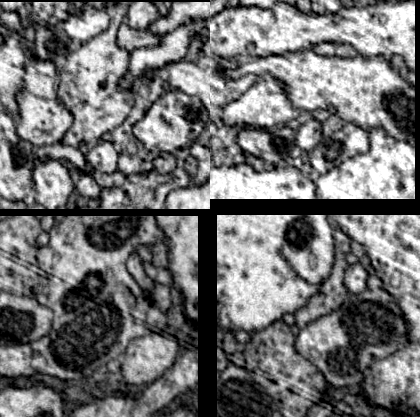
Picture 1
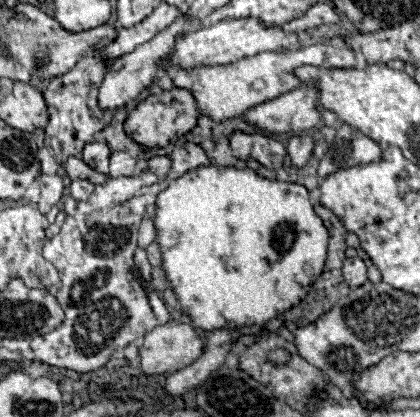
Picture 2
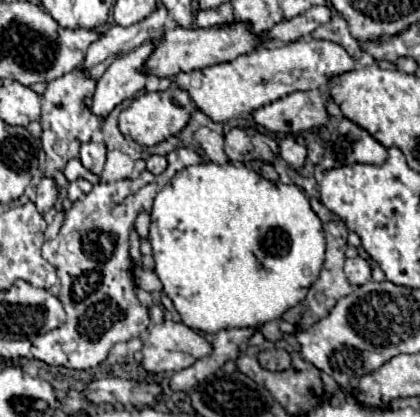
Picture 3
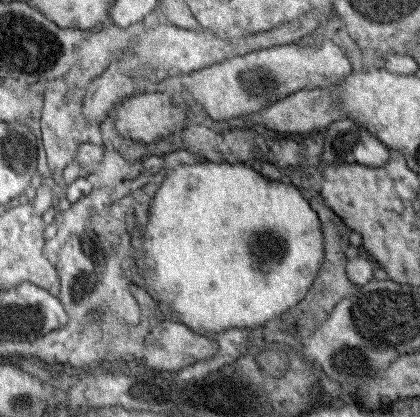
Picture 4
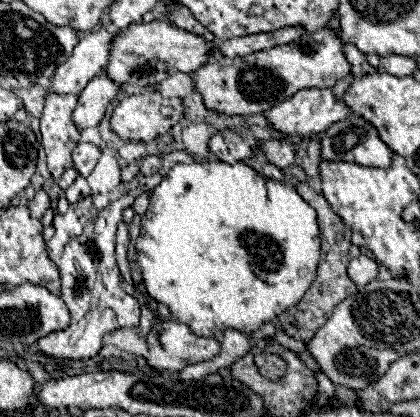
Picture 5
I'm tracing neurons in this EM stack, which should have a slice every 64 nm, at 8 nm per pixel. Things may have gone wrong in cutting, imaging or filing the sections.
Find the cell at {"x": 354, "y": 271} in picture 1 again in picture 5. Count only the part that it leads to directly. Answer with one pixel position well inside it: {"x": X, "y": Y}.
{"x": 362, "y": 270}

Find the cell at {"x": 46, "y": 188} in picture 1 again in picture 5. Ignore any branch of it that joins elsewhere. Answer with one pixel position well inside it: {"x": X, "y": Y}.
{"x": 40, "y": 207}

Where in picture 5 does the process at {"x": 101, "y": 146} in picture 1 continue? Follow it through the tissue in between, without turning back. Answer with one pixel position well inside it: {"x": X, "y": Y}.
{"x": 86, "y": 156}

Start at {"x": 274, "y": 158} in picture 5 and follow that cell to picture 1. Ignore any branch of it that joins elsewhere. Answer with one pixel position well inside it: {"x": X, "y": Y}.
{"x": 311, "y": 134}

